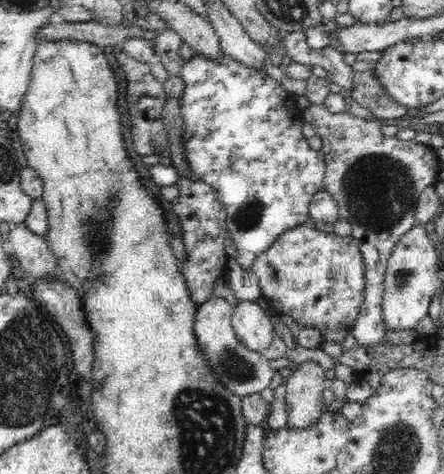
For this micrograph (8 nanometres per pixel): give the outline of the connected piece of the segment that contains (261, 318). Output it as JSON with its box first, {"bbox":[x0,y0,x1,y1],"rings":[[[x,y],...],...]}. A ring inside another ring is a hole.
{"bbox":[232,302,277,354],"rings":[[[237,302],[232,316],[232,327],[237,340],[249,351],[264,354],[271,346],[277,326],[256,302]]]}

